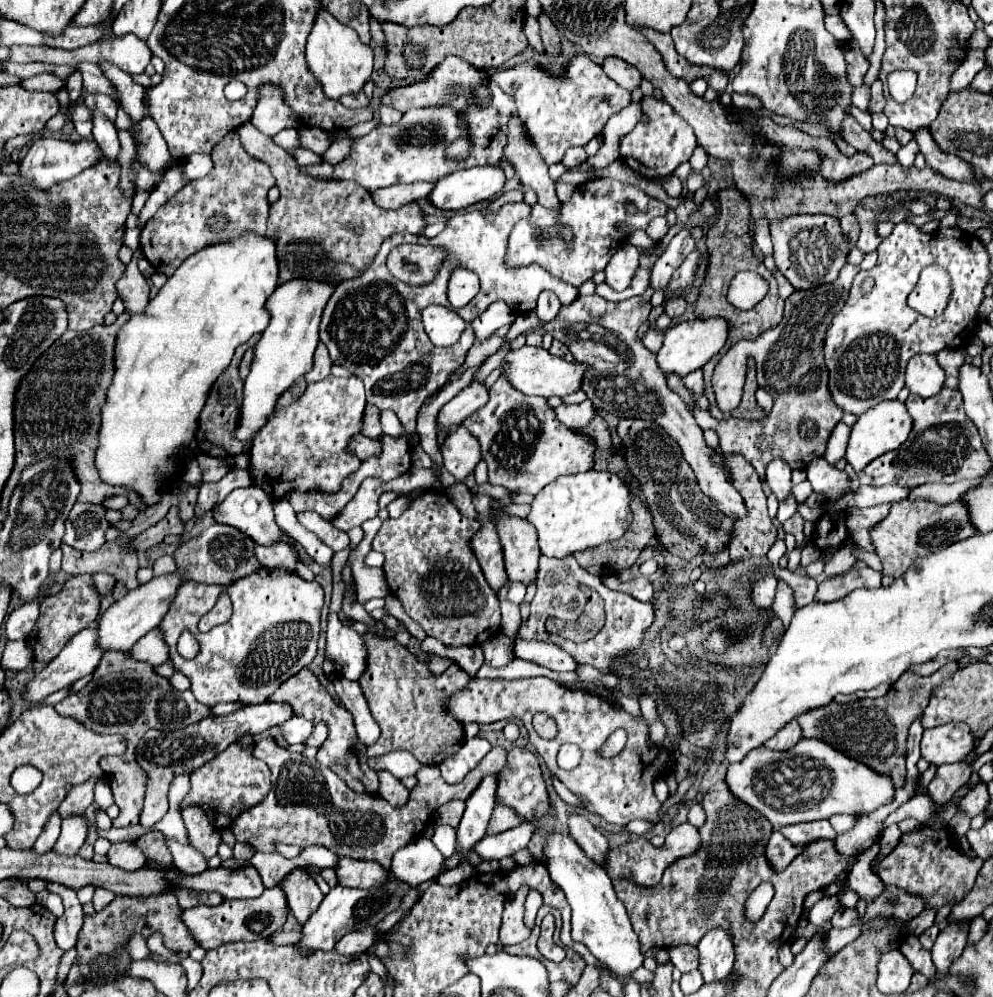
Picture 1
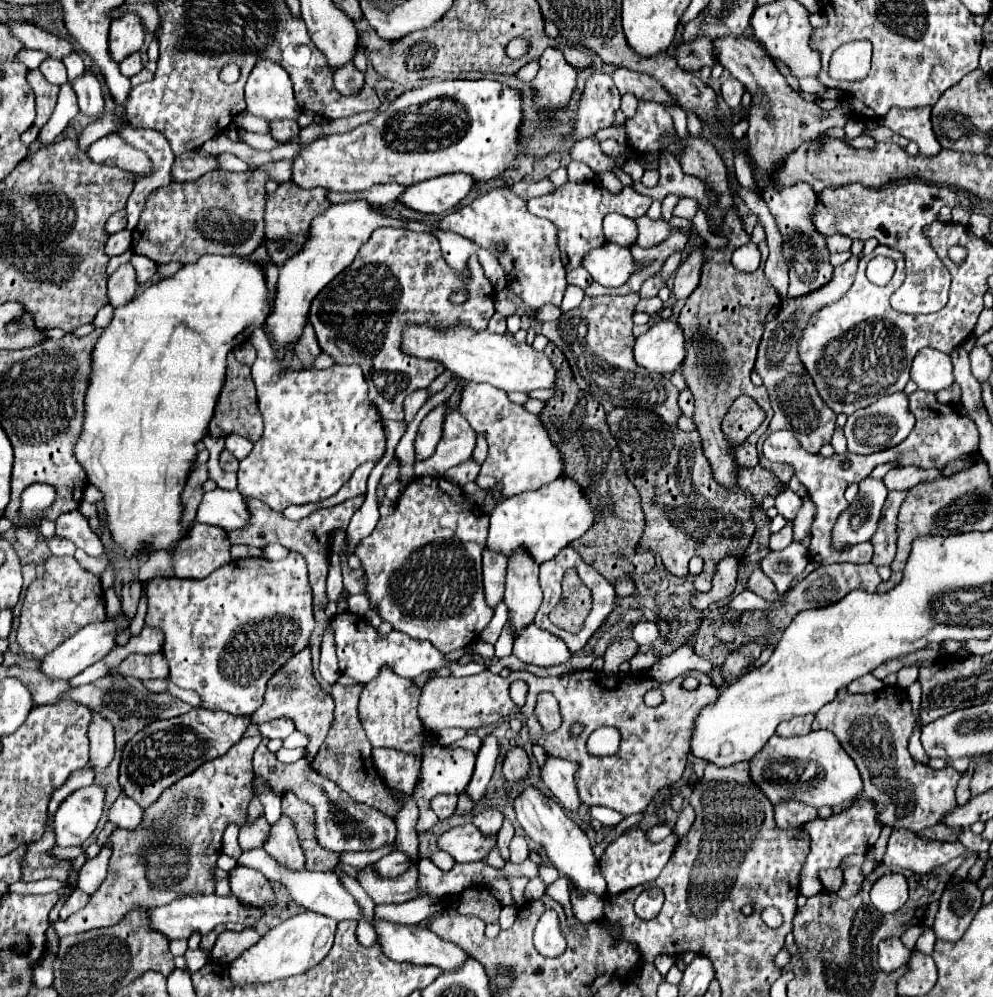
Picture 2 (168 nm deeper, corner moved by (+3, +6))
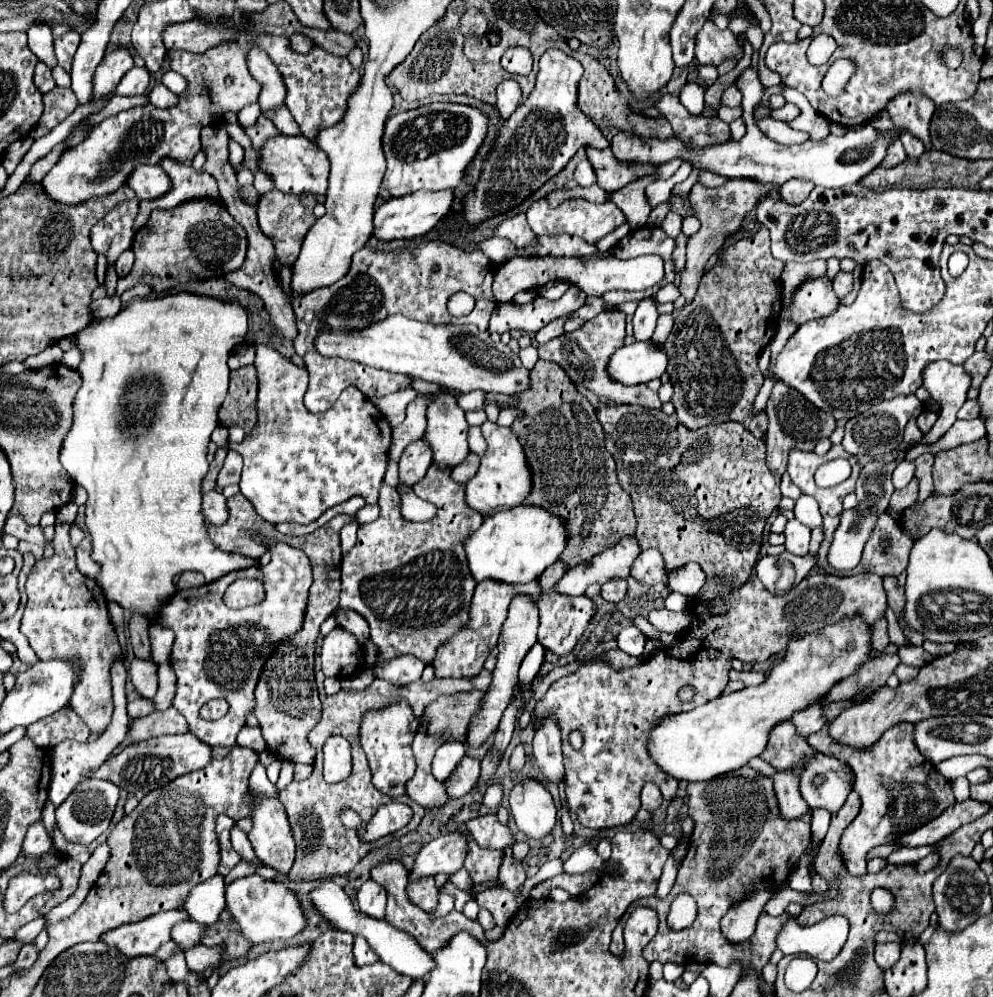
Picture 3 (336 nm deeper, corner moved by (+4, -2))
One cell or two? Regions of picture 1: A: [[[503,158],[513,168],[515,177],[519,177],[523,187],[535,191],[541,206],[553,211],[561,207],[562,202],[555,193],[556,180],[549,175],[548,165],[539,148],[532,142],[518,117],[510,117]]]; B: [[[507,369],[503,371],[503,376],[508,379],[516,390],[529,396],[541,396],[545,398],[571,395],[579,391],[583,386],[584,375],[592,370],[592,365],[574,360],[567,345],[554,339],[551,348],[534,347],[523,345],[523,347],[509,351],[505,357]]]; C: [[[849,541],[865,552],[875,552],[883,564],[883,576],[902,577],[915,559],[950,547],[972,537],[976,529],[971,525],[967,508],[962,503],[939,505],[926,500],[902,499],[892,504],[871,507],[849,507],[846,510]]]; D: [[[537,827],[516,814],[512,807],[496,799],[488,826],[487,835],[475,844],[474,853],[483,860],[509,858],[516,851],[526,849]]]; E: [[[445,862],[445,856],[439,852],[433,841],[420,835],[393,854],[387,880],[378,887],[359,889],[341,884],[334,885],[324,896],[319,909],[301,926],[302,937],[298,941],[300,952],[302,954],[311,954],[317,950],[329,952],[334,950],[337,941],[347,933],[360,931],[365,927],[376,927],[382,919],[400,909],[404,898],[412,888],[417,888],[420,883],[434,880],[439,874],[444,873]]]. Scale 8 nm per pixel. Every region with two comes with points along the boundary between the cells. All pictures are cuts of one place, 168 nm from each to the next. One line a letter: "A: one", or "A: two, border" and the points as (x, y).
A: one
B: two, border (547, 350), (568, 361), (574, 360)
C: two, border (891, 504), (886, 515), (868, 531), (870, 543), (874, 551)
D: two, border (523, 821), (497, 834), (487, 835)
E: two, border (389, 872), (401, 879), (412, 887)

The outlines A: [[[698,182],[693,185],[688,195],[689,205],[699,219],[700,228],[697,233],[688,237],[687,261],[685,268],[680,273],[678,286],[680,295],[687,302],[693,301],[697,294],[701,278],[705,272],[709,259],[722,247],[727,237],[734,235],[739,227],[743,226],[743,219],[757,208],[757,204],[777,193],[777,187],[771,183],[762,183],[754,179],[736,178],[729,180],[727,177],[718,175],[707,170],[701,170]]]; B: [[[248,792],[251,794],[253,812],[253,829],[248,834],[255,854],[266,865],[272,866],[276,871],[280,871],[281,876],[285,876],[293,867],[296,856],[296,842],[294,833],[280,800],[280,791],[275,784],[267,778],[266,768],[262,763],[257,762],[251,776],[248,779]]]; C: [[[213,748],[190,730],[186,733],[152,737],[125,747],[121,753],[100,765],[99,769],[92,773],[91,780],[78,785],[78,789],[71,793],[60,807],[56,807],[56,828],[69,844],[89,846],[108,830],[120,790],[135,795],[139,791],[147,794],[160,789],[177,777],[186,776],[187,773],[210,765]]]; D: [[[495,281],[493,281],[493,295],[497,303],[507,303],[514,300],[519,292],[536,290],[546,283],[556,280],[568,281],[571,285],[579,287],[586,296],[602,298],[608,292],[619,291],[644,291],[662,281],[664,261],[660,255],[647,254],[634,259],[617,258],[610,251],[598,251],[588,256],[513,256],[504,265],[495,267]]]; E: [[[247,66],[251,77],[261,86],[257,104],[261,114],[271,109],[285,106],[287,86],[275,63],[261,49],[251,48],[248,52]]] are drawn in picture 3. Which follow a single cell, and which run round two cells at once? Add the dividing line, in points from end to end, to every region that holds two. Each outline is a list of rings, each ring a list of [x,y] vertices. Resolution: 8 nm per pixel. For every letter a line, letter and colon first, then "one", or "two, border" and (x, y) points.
A: two, border (729, 180), (713, 187), (697, 182)
B: two, border (251, 795), (265, 798), (279, 798)
C: two, border (92, 778), (112, 781), (120, 789)
D: one
E: one

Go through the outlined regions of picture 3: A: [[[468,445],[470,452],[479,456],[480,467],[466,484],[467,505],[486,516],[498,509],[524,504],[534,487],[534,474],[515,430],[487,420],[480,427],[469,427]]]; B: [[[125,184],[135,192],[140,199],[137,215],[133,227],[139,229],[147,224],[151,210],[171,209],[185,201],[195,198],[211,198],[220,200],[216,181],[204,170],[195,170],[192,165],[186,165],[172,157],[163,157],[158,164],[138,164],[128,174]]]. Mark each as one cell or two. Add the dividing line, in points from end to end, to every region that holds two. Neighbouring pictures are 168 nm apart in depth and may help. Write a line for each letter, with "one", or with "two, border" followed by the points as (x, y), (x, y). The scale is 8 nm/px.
A: two, border (480, 427), (482, 436), (486, 441), (486, 450), (480, 458)
B: two, border (158, 163), (167, 175), (170, 186), (163, 194), (155, 198), (140, 200)

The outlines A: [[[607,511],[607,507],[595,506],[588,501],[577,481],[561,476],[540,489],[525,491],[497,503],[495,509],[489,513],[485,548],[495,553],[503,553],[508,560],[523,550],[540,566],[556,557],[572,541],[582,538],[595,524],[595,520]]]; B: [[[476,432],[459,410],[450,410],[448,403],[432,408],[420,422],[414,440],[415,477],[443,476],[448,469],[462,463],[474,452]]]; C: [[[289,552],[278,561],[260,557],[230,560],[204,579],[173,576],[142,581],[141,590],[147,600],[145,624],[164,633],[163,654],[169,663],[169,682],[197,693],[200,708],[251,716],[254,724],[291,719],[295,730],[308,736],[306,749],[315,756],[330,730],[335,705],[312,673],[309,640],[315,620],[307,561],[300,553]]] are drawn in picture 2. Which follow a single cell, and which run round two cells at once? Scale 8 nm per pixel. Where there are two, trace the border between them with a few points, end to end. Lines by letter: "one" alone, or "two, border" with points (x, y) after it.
A: one
B: two, border (449, 409), (443, 416), (441, 437), (433, 452), (427, 458), (415, 462)
C: two, border (308, 644), (296, 652), (271, 675), (265, 684), (263, 700), (252, 716)

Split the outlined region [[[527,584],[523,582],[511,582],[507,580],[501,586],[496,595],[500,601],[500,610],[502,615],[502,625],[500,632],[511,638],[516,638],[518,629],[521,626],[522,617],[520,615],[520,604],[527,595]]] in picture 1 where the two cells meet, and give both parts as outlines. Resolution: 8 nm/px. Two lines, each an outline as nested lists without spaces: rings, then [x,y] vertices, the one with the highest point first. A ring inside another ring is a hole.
[[[507,580],[507,582],[501,586],[499,592],[496,592],[496,595],[500,601],[502,615],[500,632],[503,632],[504,635],[508,635],[511,638],[516,638],[518,629],[521,626],[522,617],[520,615],[520,605],[517,603],[511,603],[511,601],[507,599],[511,583],[511,580]]]
[[[512,582],[511,587],[509,589],[509,593],[507,594],[507,599],[511,601],[511,603],[521,604],[524,601],[525,595],[527,595],[527,584],[523,582]]]

